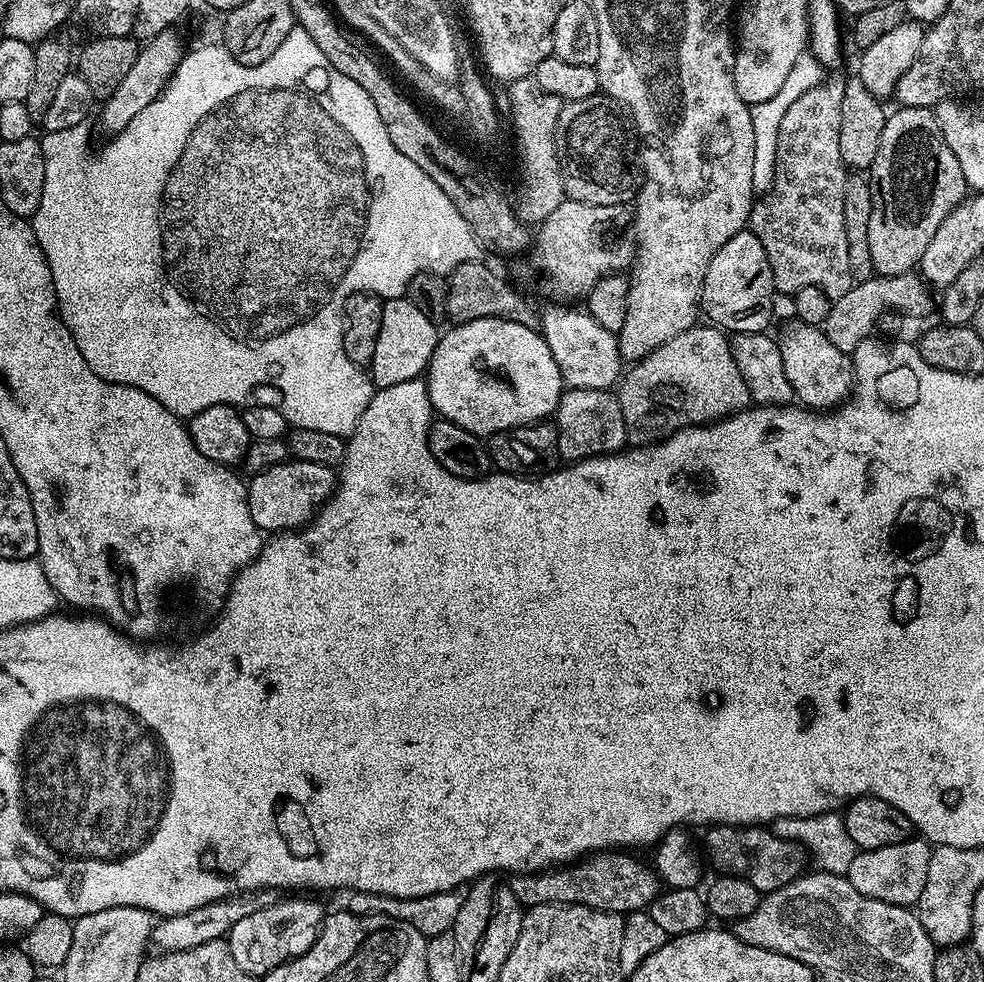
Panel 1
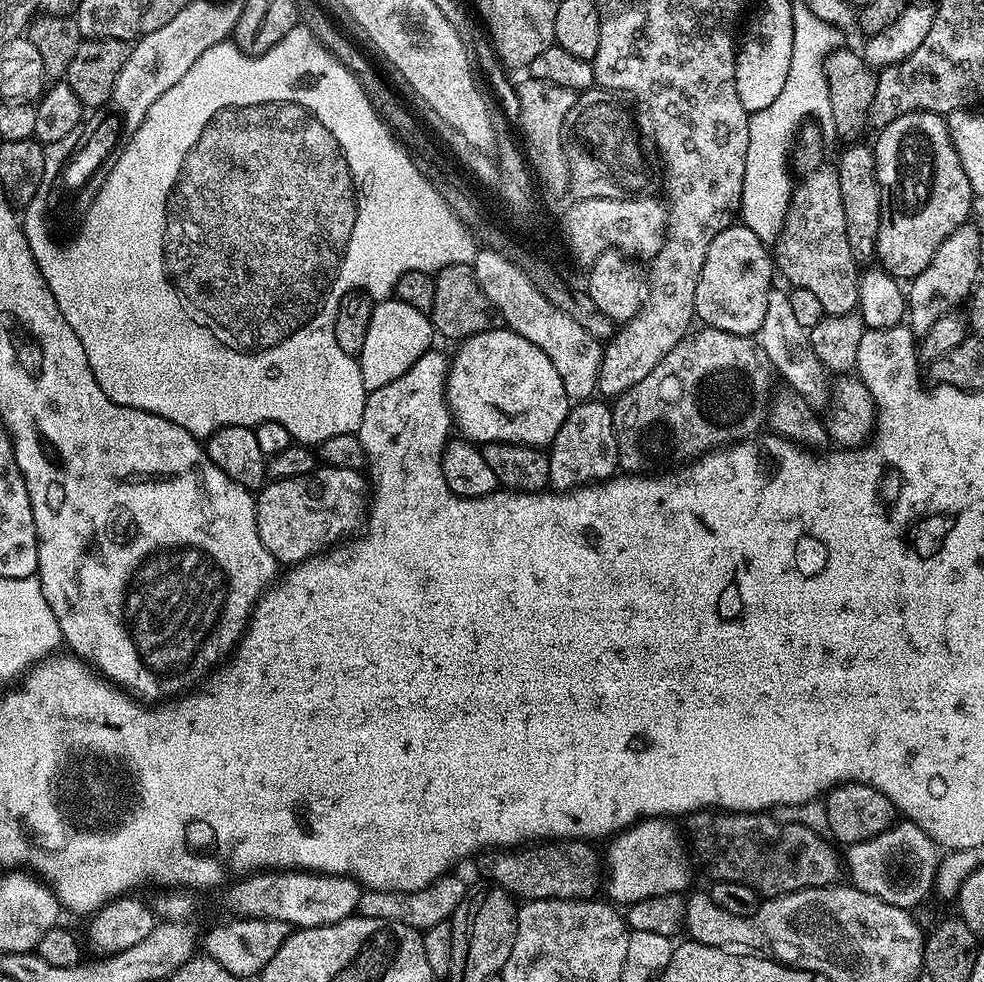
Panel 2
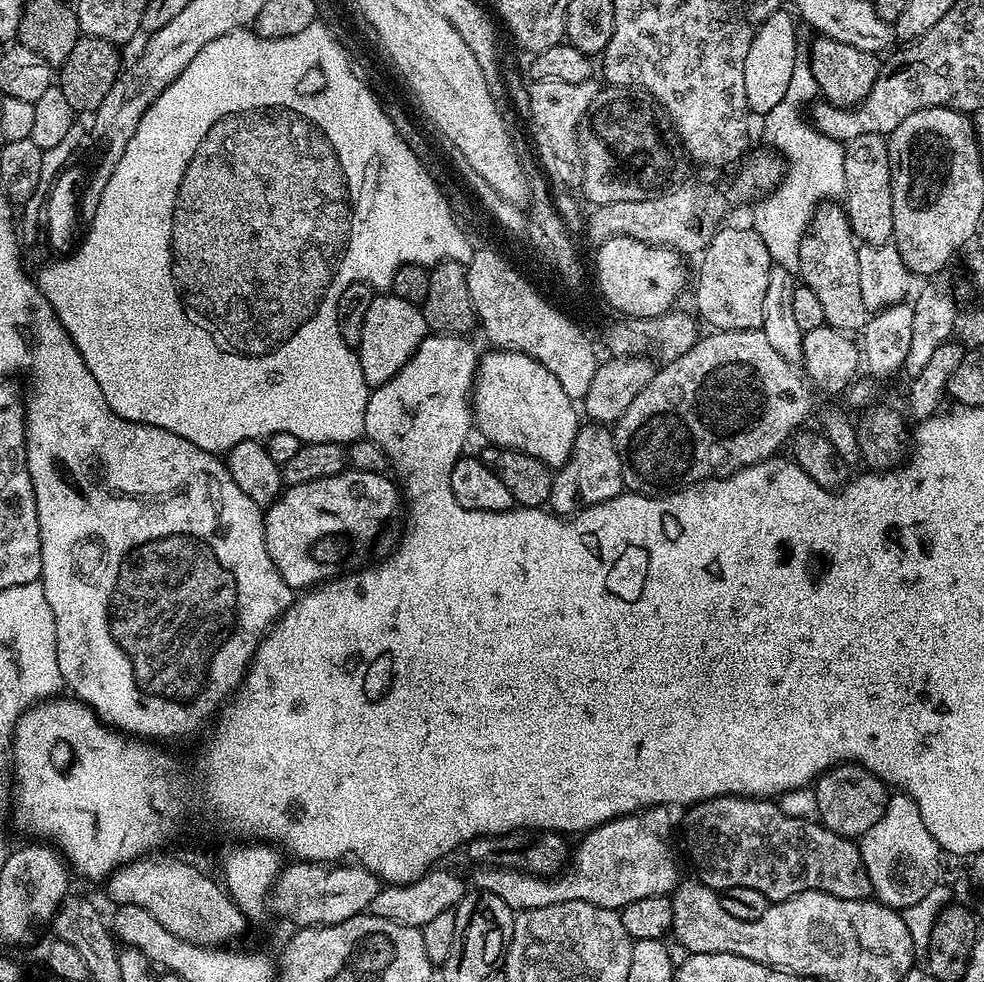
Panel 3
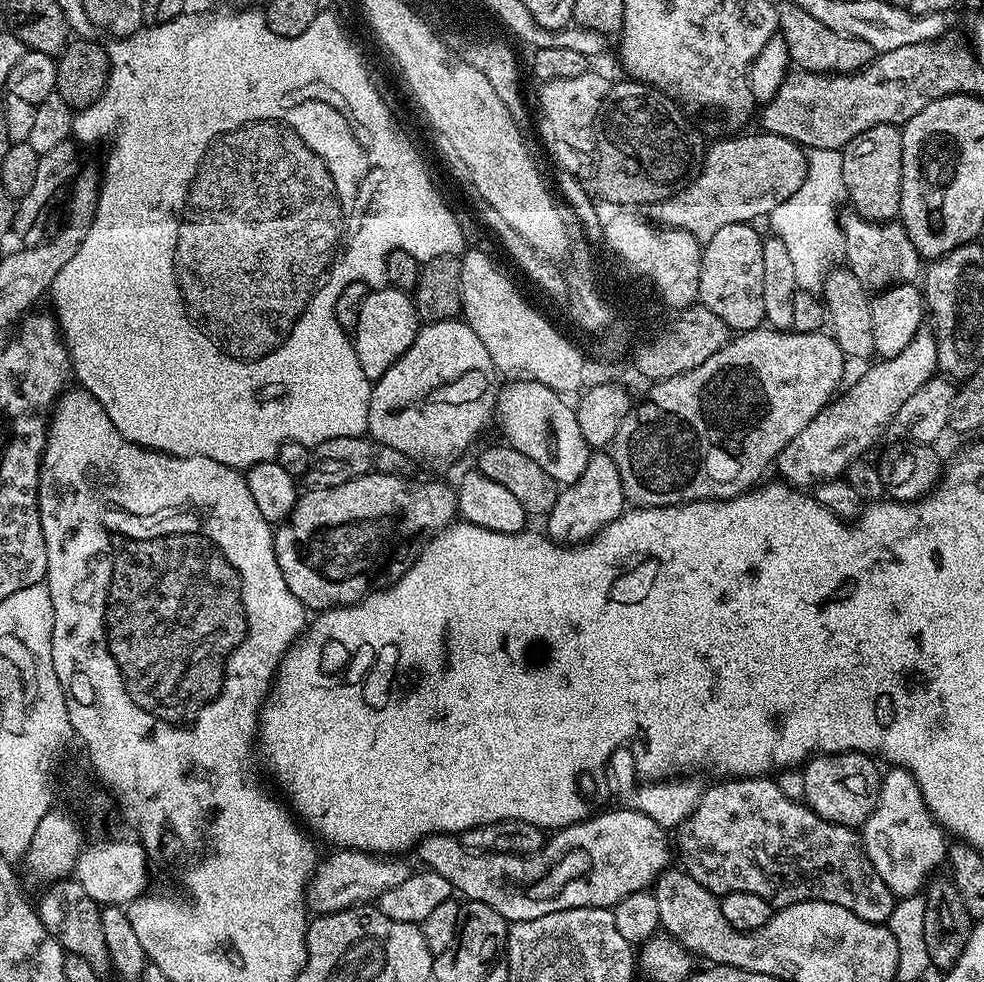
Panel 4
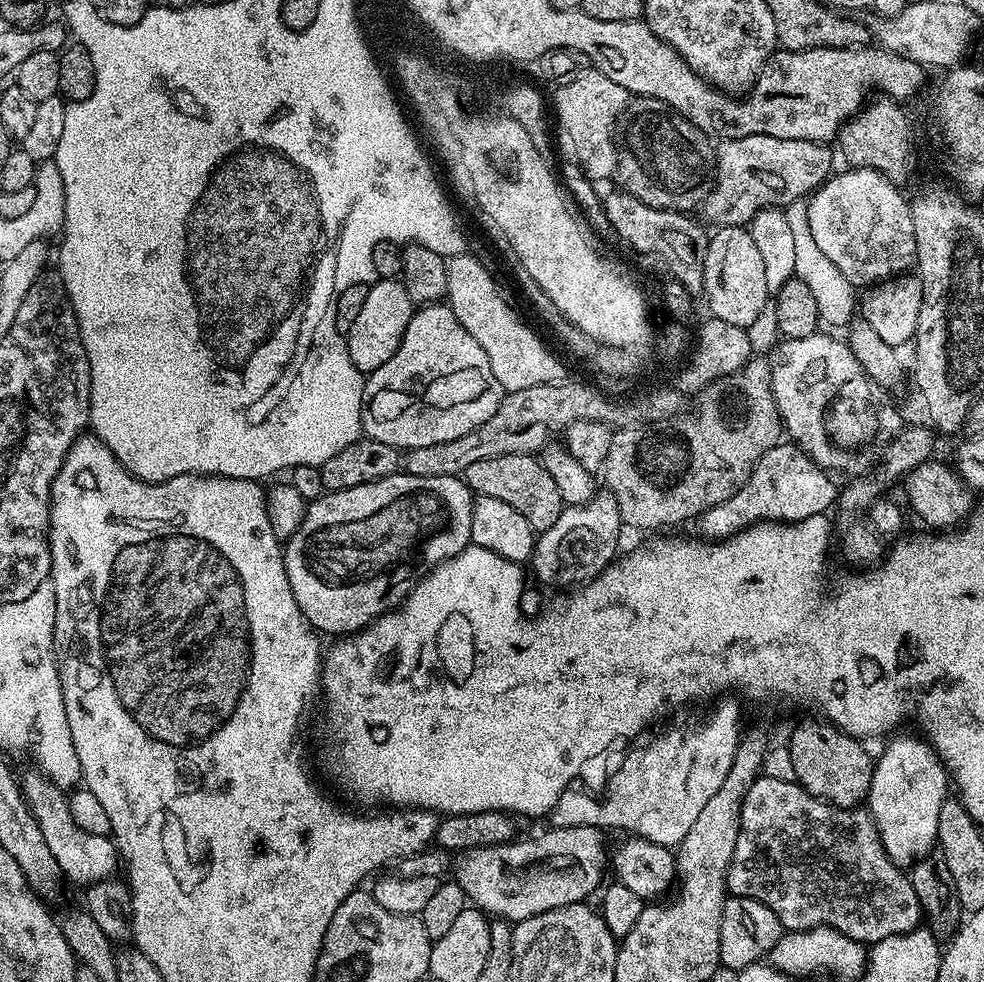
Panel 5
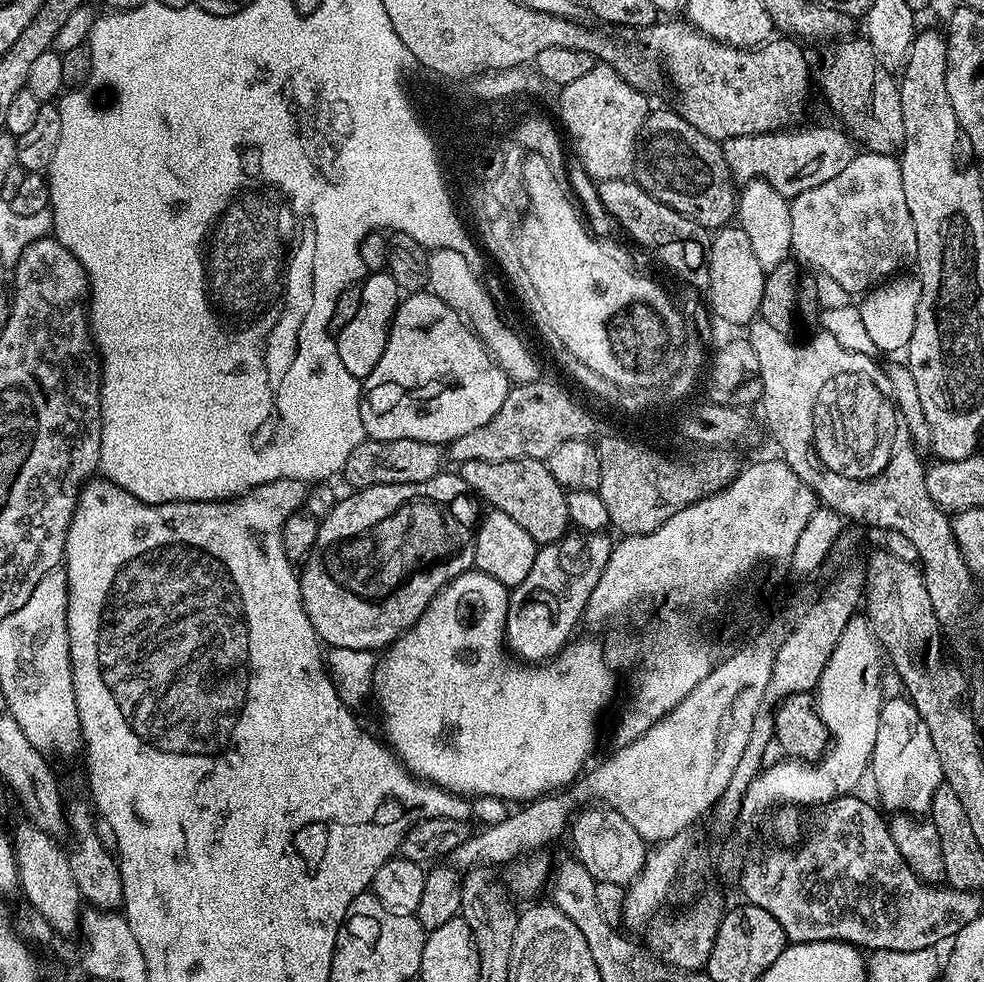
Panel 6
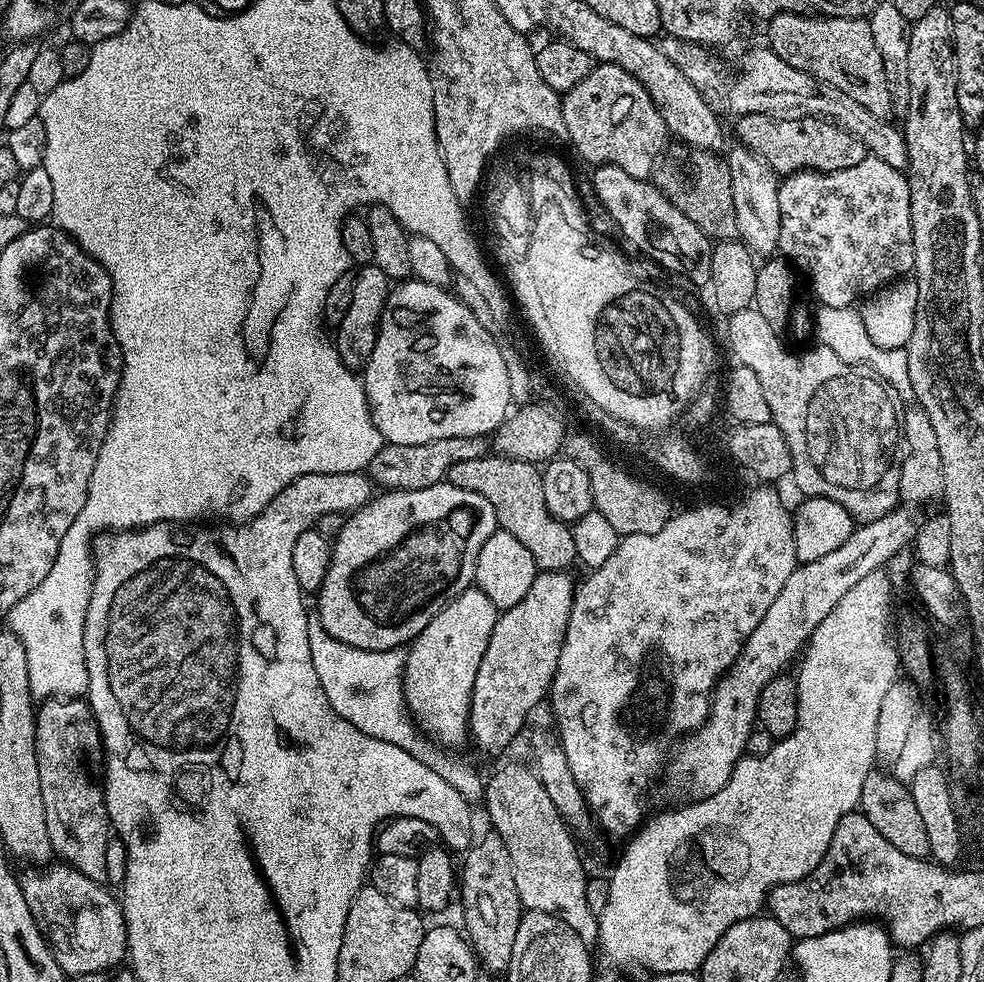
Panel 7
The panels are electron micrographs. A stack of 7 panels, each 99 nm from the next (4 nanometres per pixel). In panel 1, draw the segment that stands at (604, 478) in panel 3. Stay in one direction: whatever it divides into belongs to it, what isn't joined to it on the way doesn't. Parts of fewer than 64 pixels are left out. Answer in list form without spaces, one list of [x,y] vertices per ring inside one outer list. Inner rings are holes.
[[[569,387],[560,396],[554,413],[561,461],[575,462],[591,456],[619,452],[628,439],[628,427],[622,418],[619,395],[609,389],[576,389]]]

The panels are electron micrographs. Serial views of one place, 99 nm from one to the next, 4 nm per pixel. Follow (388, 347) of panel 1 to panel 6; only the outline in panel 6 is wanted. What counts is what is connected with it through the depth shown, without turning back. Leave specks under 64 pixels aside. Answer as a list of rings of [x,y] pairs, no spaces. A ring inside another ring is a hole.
[[[386,270],[369,273],[361,283],[358,313],[354,314],[346,326],[337,331],[335,337],[342,366],[355,378],[363,380],[368,377],[378,364],[379,358],[382,358],[382,351],[388,341],[389,326],[401,298],[402,290]]]

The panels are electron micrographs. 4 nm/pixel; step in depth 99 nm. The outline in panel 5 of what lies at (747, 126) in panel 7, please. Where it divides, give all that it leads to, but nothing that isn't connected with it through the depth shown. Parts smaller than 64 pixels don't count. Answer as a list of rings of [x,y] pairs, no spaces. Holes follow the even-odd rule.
[[[751,136],[719,141],[716,148],[716,183],[702,203],[712,226],[739,228],[752,223],[762,208],[783,209],[811,197],[833,175],[831,147],[809,140]]]

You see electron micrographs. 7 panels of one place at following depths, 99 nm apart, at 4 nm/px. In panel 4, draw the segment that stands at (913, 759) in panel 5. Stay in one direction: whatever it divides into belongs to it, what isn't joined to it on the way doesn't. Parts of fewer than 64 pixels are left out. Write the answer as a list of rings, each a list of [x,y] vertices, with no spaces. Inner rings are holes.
[[[889,767],[882,776],[878,806],[862,826],[862,843],[874,870],[893,896],[914,896],[927,885],[935,873],[932,871],[943,865],[948,855],[949,845],[944,839],[946,833],[932,817],[916,779],[907,768]]]

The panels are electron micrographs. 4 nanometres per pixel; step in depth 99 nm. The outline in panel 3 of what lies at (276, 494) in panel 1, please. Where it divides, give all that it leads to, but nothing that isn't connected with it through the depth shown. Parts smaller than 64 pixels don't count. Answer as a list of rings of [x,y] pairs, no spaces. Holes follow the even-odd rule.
[[[345,470],[330,478],[319,479],[318,482],[302,482],[302,486],[285,487],[280,497],[264,512],[264,537],[266,550],[284,581],[293,590],[311,590],[341,575],[342,569],[336,560],[323,560],[324,555],[332,556],[336,552],[335,540],[344,539],[344,560],[348,564],[364,566],[369,563],[367,548],[375,542],[383,530],[386,535],[395,537],[398,524],[392,519],[402,512],[402,496],[397,485],[387,475],[379,476],[369,472]]]

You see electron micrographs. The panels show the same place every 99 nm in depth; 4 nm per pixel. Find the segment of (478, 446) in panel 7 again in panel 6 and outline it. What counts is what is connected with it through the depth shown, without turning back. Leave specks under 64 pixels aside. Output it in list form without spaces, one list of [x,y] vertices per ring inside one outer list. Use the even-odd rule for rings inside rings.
[[[365,438],[358,446],[354,446],[350,458],[346,458],[342,479],[349,484],[349,489],[352,490],[370,486],[413,484],[414,482],[426,482],[440,475],[445,464],[446,452],[439,444],[422,442],[414,438],[398,438],[397,440]]]

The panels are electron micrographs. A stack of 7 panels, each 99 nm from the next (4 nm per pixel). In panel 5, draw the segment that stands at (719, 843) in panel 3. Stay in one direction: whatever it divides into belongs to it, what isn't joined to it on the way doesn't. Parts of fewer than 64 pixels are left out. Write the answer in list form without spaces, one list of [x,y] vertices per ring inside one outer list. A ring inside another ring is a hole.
[[[761,774],[750,786],[750,790],[746,790],[746,796],[740,807],[738,842],[734,846],[734,858],[728,867],[728,890],[731,895],[754,898],[766,906],[770,906],[770,910],[774,910],[774,914],[780,920],[781,929],[789,932],[808,932],[811,928],[826,926],[840,932],[846,938],[854,938],[865,946],[882,942],[882,938],[913,932],[922,924],[918,894],[914,894],[914,886],[909,873],[900,868],[886,854],[886,850],[882,846],[882,838],[874,826],[867,807],[839,808],[836,804],[827,804],[825,800],[819,800],[818,797],[810,795],[801,784],[772,778],[767,774]]]

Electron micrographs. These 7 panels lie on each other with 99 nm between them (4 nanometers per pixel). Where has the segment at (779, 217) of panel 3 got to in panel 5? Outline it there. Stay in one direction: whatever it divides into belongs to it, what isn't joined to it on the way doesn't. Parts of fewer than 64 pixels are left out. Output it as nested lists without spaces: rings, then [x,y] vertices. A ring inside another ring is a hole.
[[[804,202],[789,204],[786,208],[790,231],[794,234],[794,270],[795,279],[806,282],[806,286],[814,294],[814,302],[818,302],[818,314],[825,325],[833,324],[840,328],[851,325],[858,312],[858,292],[852,287],[852,283],[818,250],[818,242],[814,242],[814,234],[810,234],[810,222],[808,221],[808,205]]]

